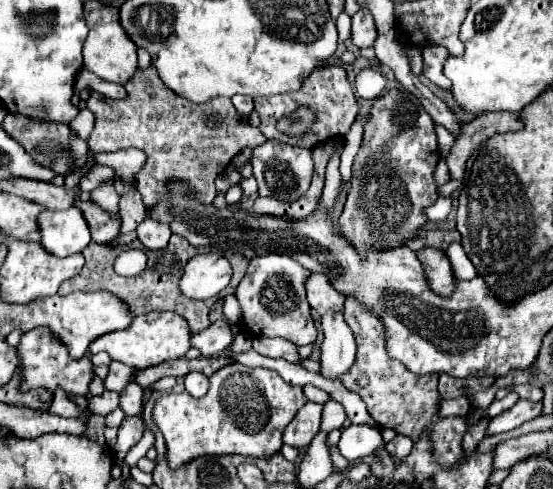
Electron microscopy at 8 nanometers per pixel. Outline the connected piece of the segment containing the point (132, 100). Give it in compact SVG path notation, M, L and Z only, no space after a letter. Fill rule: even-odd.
M150 64L148 68L136 68L134 76L124 84L126 88L126 98L122 100L112 100L106 98L104 94L88 88L90 98L86 100L88 110L94 114L94 130L88 138L88 148L92 152L118 152L124 148L138 148L146 154L146 162L142 170L136 174L136 186L138 192L142 194L144 206L154 208L162 200L168 200L168 184L170 182L180 182L186 184L186 192L194 192L194 198L202 204L212 204L216 196L214 188L214 178L224 172L224 168L230 164L230 160L244 150L244 118L236 112L232 106L230 98L216 98L208 100L208 104L188 104L188 100L180 100L158 76L156 68ZM208 118L218 118L218 132L210 132Z

